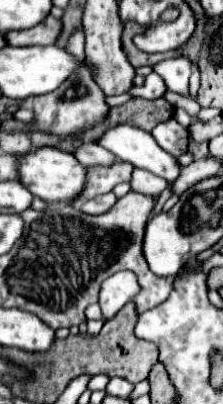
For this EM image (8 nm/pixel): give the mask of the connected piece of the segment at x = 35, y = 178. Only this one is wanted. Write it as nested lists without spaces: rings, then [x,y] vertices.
[[[36,148],[26,156],[18,156],[20,160],[20,182],[38,198],[46,202],[74,202],[82,196],[86,188],[88,168],[82,166],[74,154],[62,152],[58,148]]]

